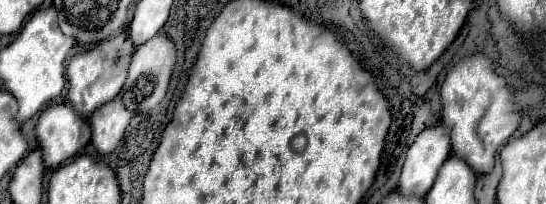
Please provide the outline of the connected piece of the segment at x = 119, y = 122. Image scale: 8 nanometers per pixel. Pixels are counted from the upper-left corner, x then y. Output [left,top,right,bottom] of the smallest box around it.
[89,97,133,155]

